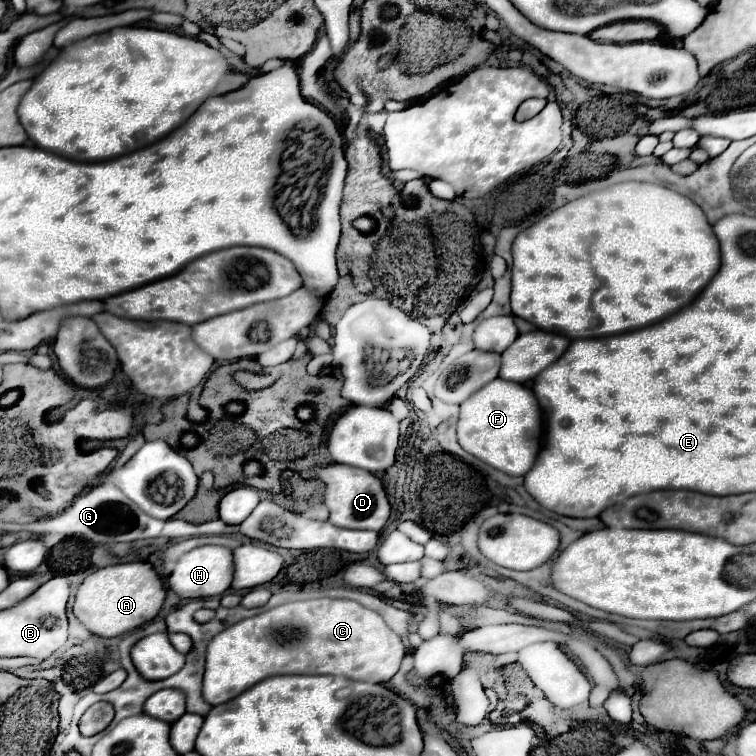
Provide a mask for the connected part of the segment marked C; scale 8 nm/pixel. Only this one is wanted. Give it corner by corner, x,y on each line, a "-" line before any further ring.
308,599
292,601
270,611
264,611
256,617
242,619
240,623
218,633
206,651
206,673
202,697
210,705
226,703
238,697
242,691
250,689
254,683
274,675
292,675
292,673
310,673
310,675
342,675
354,681
368,683
388,683
400,669
404,657
402,639
384,623
384,619
364,605
350,599

